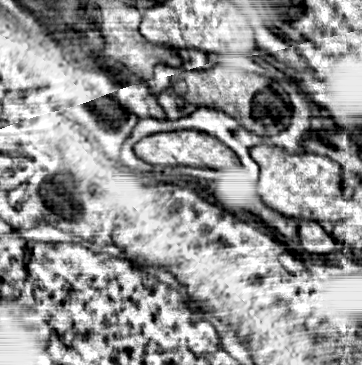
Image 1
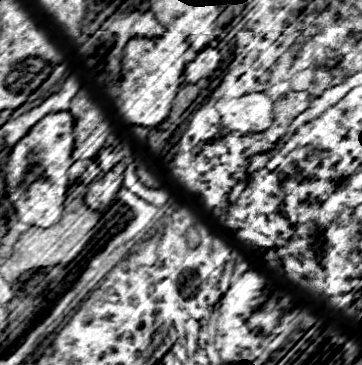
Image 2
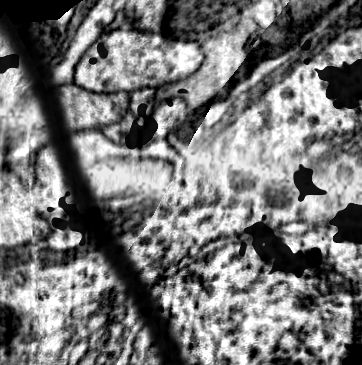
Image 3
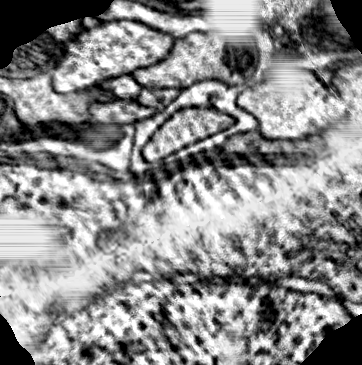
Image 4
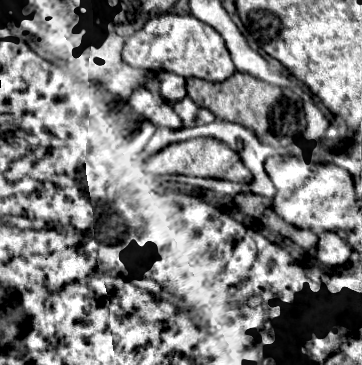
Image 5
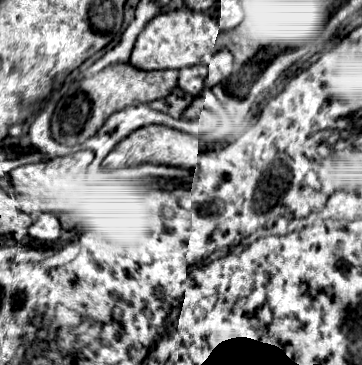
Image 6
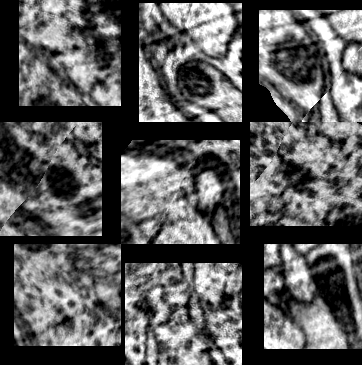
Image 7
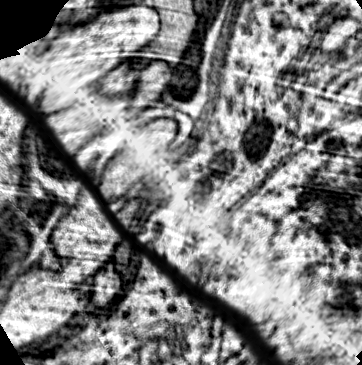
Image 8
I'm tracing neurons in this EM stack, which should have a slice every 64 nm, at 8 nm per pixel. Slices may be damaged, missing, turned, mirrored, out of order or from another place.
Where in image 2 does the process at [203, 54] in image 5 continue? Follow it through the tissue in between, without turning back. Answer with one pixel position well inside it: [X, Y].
[36, 175]

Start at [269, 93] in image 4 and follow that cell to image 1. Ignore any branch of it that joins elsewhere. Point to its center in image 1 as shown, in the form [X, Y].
[305, 185]

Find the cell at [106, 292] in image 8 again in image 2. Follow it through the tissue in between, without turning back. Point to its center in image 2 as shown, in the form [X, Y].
[204, 66]

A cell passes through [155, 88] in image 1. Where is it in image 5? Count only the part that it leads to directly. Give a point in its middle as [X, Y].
[172, 88]

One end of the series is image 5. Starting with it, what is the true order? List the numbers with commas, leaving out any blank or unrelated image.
5, 4, 6, 1, 3, 8, 7, 2

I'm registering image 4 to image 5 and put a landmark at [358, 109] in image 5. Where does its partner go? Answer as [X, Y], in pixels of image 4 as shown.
[285, 10]

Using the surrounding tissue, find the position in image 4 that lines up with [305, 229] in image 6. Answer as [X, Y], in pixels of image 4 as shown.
[95, 297]

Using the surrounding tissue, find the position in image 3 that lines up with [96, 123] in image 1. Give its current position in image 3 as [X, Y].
[229, 93]

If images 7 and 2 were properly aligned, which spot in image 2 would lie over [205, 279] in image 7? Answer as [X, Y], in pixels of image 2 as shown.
[302, 148]

